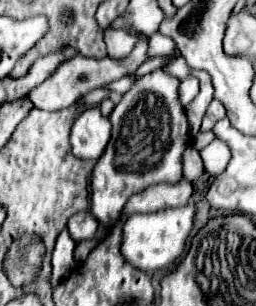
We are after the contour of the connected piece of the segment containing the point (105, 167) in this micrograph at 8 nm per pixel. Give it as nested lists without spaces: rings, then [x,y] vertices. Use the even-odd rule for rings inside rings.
[[[156,69],[136,79],[110,113],[112,135],[102,157],[96,161],[90,179],[90,211],[102,225],[116,223],[130,195],[136,195],[150,185],[178,183],[182,179],[182,153],[192,139],[184,107],[178,101],[178,85],[178,79]]]

